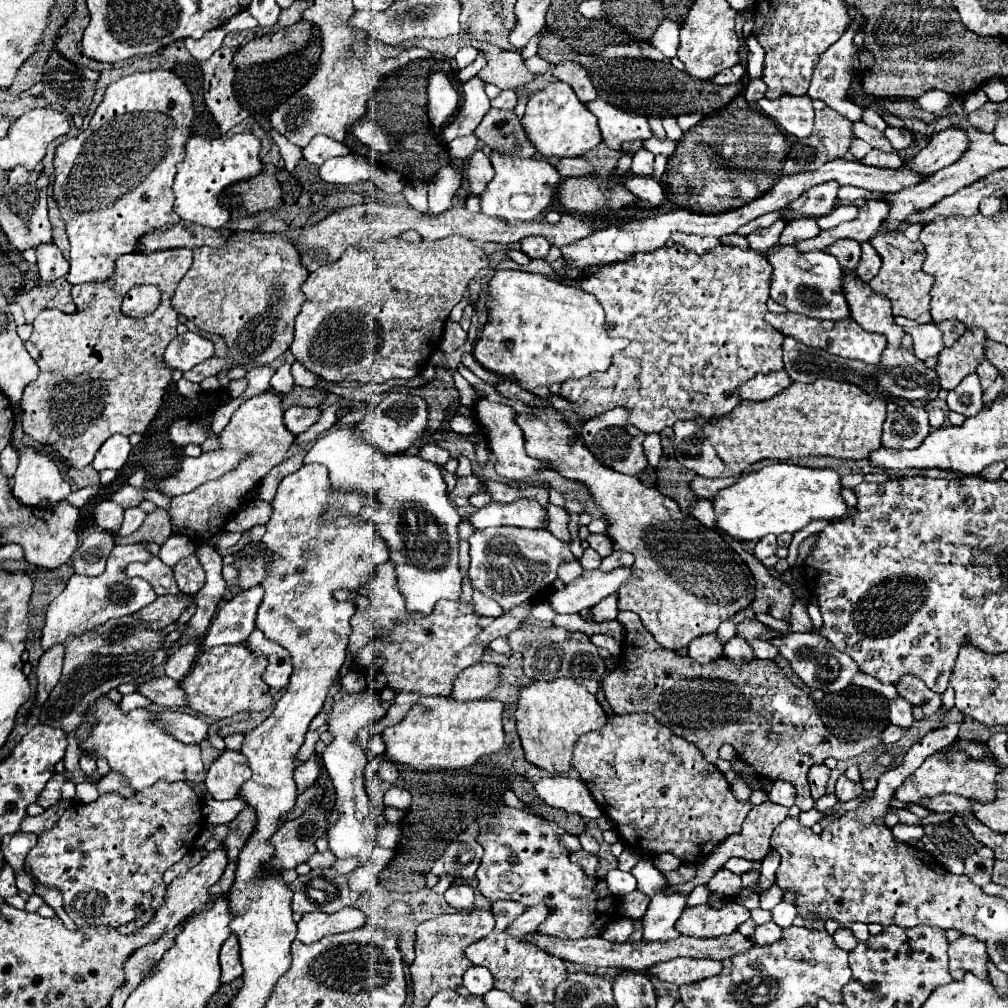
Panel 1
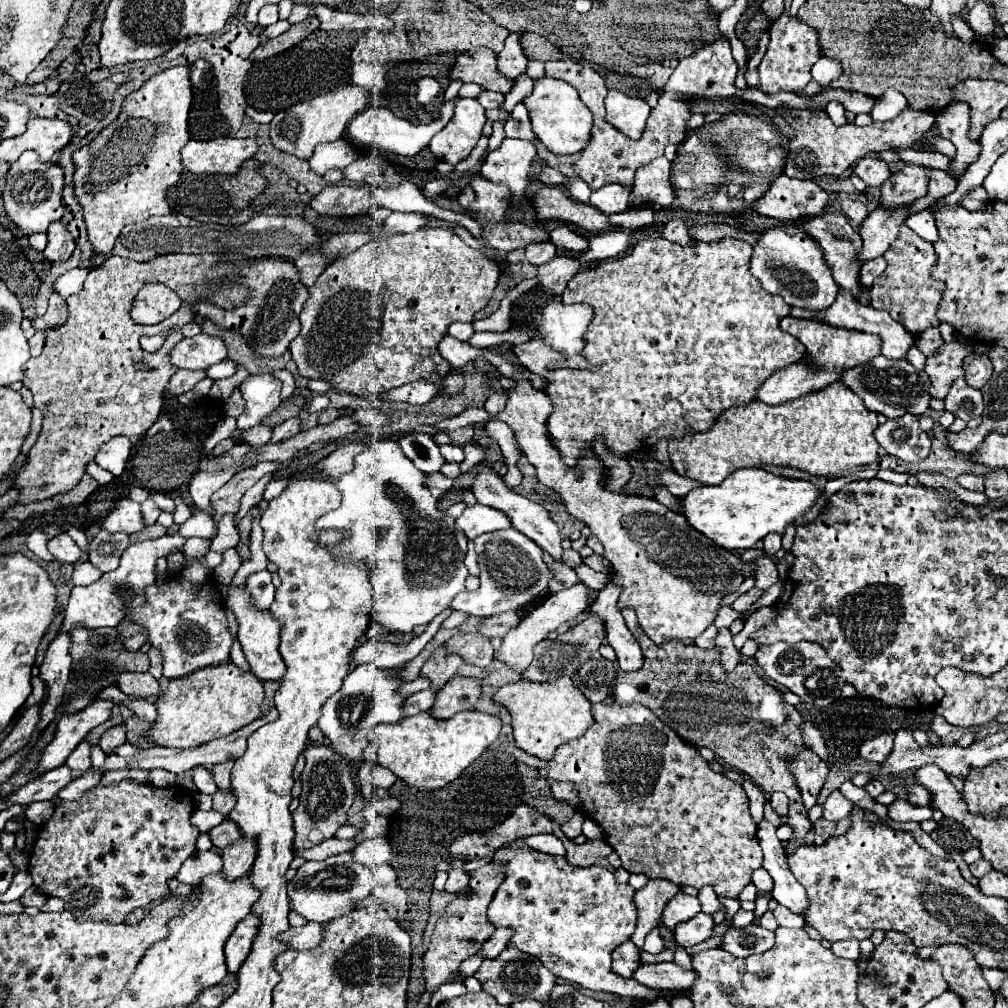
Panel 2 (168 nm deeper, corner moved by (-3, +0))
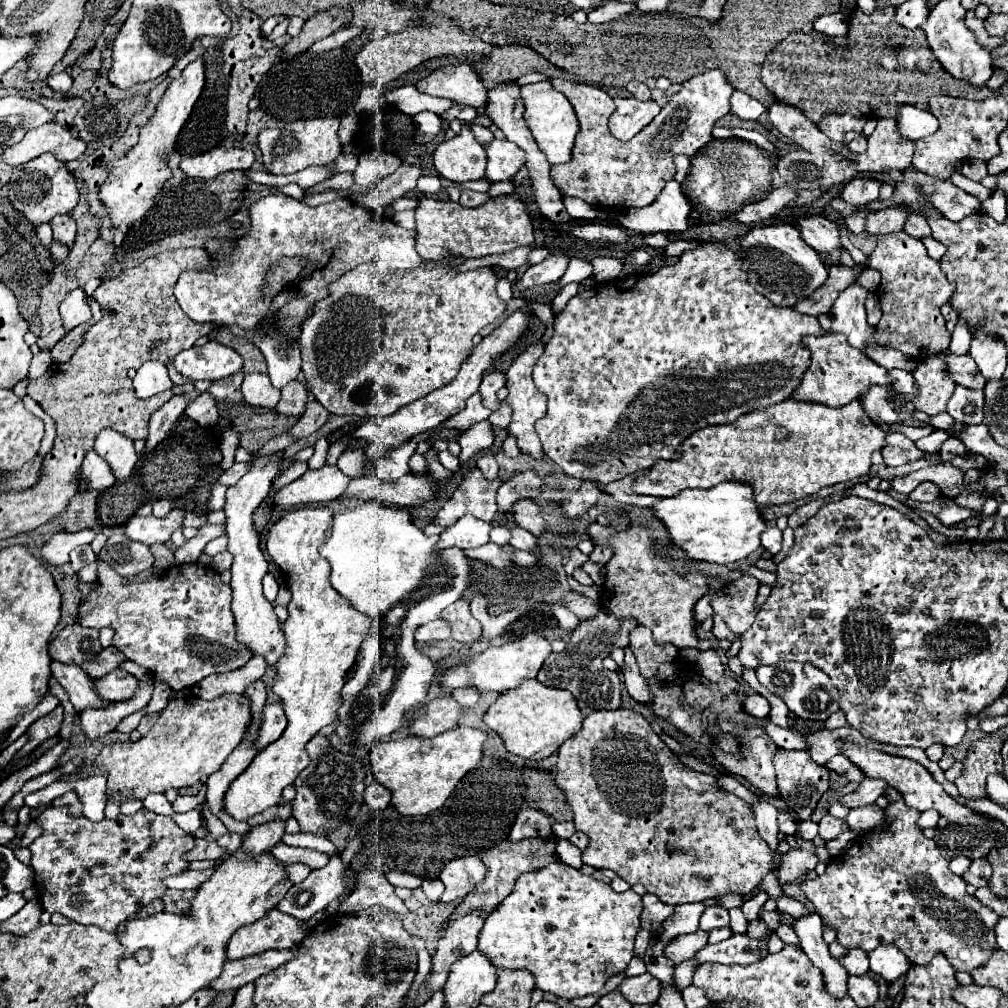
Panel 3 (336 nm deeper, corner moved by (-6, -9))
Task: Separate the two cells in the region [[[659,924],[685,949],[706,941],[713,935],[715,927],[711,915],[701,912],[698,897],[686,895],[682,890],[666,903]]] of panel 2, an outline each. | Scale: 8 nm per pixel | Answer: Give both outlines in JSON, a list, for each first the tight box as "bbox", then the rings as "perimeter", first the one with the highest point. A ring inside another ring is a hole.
[{"bbox":[659,890,701,933],"perimeter":[[[681,890],[664,906],[659,924],[666,928],[669,933],[673,933],[676,925],[693,919],[697,913],[701,913],[701,903],[698,897],[686,895]]]},{"bbox":[672,912,714,949],"perimeter":[[[701,912],[697,913],[693,919],[676,925],[675,932],[672,934],[675,937],[675,943],[685,949],[690,949],[710,938],[714,927],[711,915]]]}]

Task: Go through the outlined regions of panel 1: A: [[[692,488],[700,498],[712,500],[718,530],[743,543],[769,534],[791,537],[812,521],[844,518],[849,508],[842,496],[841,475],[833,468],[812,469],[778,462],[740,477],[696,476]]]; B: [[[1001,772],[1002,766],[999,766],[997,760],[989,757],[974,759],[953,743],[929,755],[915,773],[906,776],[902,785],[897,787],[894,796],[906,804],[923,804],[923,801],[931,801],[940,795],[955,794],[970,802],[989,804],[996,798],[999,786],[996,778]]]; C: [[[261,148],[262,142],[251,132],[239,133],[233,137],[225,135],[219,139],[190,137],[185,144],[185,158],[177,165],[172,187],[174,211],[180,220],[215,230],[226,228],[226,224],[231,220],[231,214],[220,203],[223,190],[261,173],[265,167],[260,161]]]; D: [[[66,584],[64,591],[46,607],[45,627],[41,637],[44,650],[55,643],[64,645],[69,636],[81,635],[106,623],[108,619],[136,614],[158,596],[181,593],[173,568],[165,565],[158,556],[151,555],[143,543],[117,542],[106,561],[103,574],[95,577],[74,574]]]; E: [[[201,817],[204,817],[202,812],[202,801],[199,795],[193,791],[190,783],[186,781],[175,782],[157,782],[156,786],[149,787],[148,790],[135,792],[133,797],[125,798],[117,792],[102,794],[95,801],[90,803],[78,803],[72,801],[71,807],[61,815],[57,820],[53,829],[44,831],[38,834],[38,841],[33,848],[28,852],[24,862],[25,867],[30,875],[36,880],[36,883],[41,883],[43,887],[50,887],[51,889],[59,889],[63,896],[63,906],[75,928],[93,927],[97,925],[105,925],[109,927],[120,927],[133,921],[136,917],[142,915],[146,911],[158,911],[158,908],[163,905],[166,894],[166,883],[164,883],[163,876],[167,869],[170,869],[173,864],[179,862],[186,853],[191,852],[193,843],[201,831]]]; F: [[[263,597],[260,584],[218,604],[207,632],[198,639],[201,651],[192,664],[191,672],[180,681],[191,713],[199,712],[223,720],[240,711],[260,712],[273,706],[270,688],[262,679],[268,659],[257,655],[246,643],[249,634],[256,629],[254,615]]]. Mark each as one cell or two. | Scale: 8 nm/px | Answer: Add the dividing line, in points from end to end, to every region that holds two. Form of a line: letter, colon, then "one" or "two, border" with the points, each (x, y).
A: two, border (740, 477), (730, 486), (723, 488), (712, 500)
B: one
C: one
D: two, border (151, 557), (145, 561), (130, 562), (124, 571), (130, 577), (144, 578), (157, 596)
E: one
F: two, border (245, 643), (220, 644), (201, 651)

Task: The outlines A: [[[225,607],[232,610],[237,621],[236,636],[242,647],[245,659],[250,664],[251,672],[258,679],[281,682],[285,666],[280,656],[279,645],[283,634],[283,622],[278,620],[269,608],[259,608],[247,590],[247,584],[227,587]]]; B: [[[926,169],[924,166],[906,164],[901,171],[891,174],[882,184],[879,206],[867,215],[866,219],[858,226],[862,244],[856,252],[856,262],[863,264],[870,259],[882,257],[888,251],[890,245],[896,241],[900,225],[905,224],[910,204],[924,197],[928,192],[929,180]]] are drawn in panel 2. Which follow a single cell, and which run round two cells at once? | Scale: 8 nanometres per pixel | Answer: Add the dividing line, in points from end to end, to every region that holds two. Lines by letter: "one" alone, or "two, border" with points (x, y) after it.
A: one
B: two, border (879, 206), (881, 205), (889, 212), (904, 205), (908, 206)

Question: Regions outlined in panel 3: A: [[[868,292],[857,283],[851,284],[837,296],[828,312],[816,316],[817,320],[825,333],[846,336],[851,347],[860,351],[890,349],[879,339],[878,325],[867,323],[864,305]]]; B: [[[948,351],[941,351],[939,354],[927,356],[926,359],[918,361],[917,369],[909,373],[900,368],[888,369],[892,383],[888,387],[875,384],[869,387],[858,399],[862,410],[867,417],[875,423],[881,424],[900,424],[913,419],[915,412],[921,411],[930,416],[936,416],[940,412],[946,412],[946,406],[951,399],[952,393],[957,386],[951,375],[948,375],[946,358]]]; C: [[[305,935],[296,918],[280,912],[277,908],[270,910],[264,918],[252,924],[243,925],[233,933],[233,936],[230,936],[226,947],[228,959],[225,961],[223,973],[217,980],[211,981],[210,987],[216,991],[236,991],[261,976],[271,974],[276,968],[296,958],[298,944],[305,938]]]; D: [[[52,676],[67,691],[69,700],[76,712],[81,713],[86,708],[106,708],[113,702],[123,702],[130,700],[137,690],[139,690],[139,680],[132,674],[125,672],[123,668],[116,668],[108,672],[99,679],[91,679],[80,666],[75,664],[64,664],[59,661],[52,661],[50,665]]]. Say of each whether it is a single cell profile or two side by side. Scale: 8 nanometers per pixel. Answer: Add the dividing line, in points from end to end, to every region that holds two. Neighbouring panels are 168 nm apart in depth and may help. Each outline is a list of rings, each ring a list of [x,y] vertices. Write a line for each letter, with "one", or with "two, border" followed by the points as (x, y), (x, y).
A: one
B: two, border (912, 372), (917, 388), (913, 405), (918, 410)
C: two, border (297, 947), (266, 949), (239, 959), (227, 959)
D: two, border (94, 679), (95, 690), (102, 697), (112, 702)

